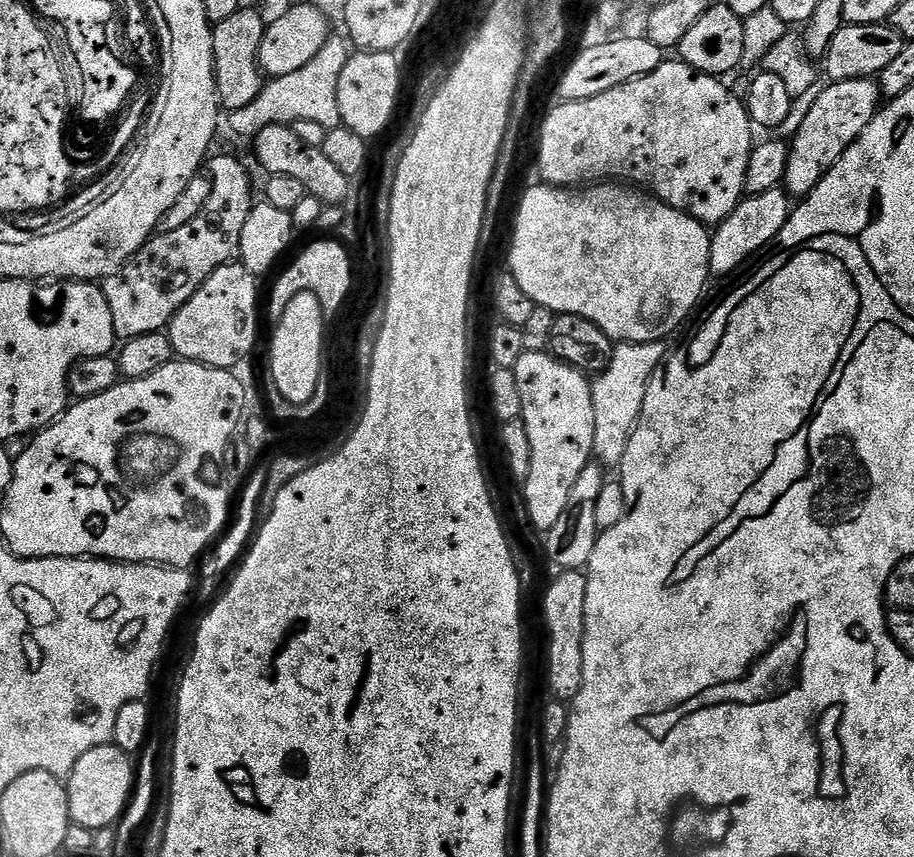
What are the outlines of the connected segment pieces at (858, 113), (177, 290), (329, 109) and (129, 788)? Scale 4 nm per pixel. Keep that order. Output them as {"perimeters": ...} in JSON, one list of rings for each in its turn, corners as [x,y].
{"perimeters":[[[[875,79],[837,80],[827,86],[829,88],[821,87],[811,97],[812,105],[801,118],[796,137],[790,140],[783,187],[792,198],[811,194],[814,186],[818,186],[820,179],[836,165],[844,151],[860,137],[862,130],[870,126],[882,107],[880,85]]],[[[213,155],[207,161],[206,172],[212,178],[212,189],[206,206],[186,226],[169,232],[157,231],[118,270],[102,281],[106,306],[110,306],[110,318],[114,318],[114,334],[117,341],[138,338],[142,334],[163,332],[168,324],[198,294],[198,290],[218,270],[240,259],[242,226],[250,218],[254,203],[252,176],[248,168],[236,156]]],[[[329,35],[326,46],[322,46],[322,50],[318,50],[318,54],[314,54],[314,58],[310,58],[310,62],[302,66],[302,70],[294,70],[294,74],[271,77],[258,98],[254,98],[254,102],[242,106],[242,110],[227,113],[226,124],[232,127],[233,134],[255,138],[266,126],[295,126],[298,122],[318,122],[327,128],[341,127],[338,78],[342,78],[342,70],[346,70],[350,44],[343,35],[340,36]]],[[[103,744],[78,758],[78,766],[66,778],[68,789],[68,814],[72,824],[97,830],[113,826],[121,819],[129,805],[134,792],[134,764],[130,761],[129,753],[123,752],[115,744]]]]}

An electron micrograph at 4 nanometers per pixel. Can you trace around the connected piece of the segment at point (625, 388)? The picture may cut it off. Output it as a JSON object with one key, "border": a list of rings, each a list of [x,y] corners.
{"border":[[[664,340],[642,342],[641,344],[617,343],[604,372],[591,381],[592,405],[594,406],[595,459],[604,466],[618,466],[630,446],[632,431],[642,414],[642,402],[646,402],[648,383],[657,375],[666,355]]]}

